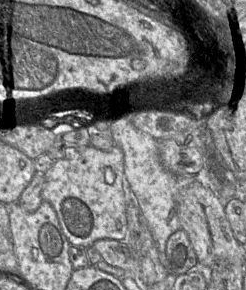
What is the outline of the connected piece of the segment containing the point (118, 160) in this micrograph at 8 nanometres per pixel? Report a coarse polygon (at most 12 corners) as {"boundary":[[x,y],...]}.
{"boundary":[[124,153],[55,160],[42,198],[71,245],[126,240]]}

